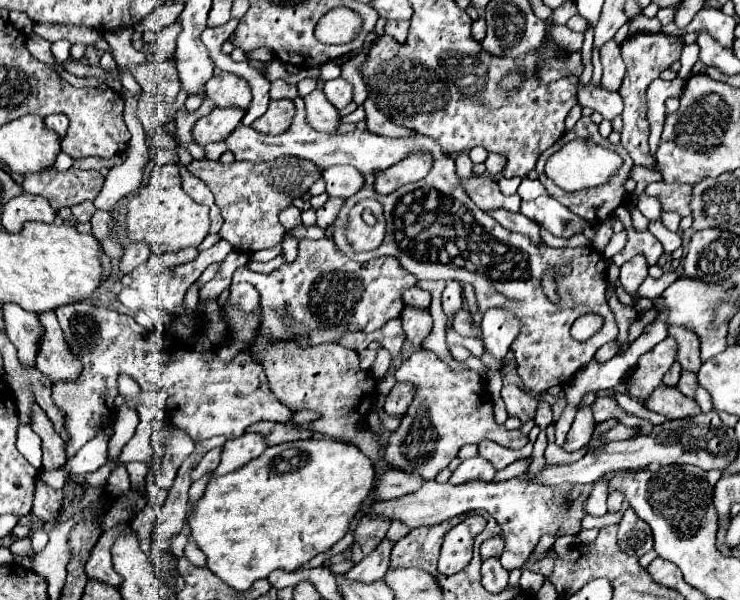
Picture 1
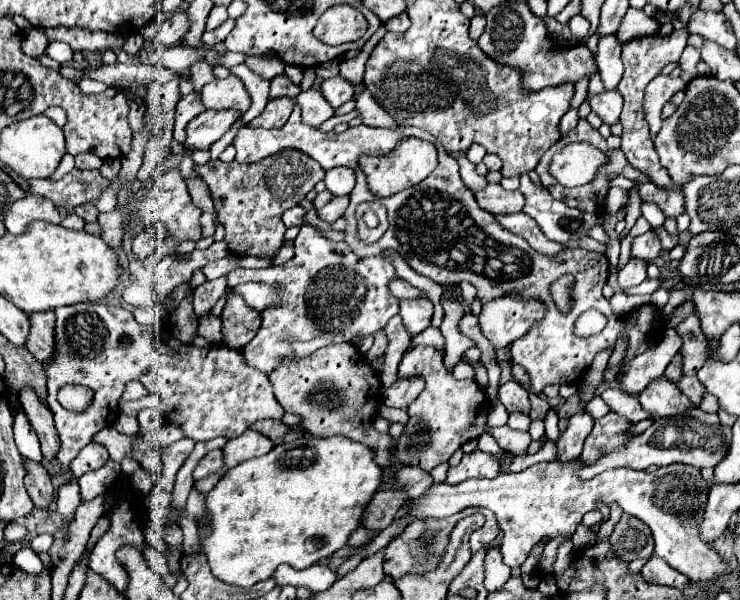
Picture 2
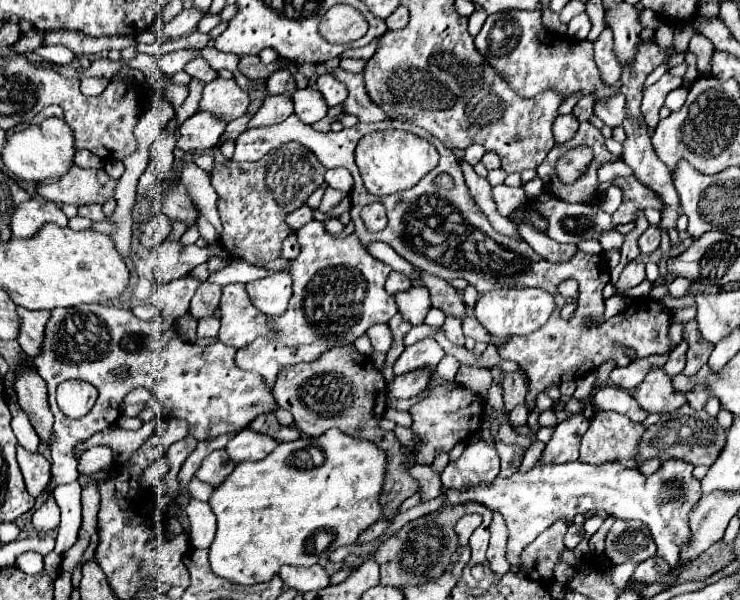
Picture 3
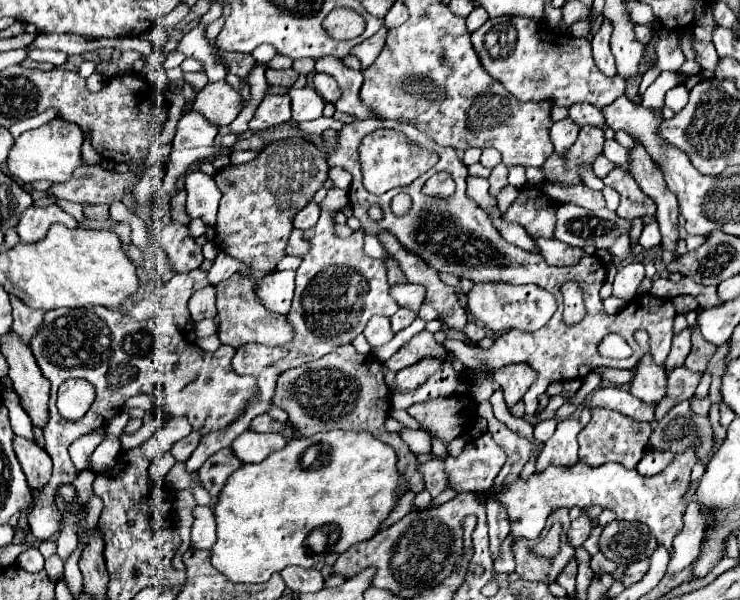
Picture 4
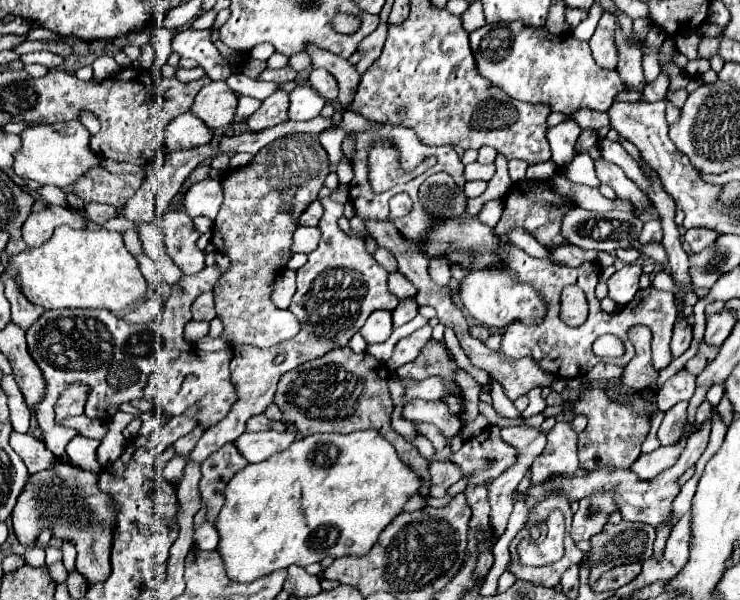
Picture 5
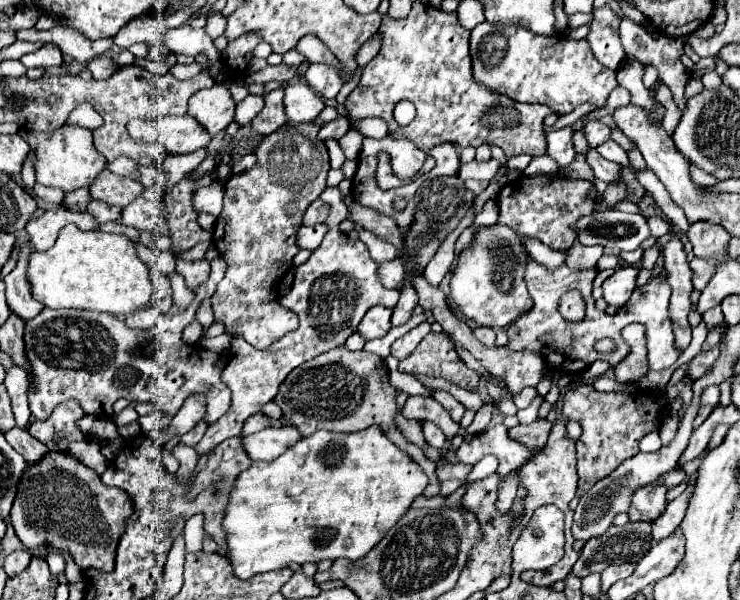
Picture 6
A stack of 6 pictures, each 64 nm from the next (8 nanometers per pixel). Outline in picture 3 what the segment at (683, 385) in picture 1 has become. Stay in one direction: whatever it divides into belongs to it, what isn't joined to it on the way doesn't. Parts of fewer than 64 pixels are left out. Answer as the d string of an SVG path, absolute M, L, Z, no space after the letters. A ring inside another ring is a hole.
M696 384L696 386L686 394L686 398L688 398L688 404L690 404L694 410L702 410L704 404L706 404L706 400L708 400L708 392L706 392L706 388L704 388L702 384Z

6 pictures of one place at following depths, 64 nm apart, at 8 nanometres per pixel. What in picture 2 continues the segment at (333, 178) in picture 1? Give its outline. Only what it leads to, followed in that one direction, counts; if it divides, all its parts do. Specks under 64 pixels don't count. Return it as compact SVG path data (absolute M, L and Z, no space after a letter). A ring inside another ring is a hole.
M336 166L332 170L326 170L326 190L334 196L348 196L356 186L356 174L348 166Z

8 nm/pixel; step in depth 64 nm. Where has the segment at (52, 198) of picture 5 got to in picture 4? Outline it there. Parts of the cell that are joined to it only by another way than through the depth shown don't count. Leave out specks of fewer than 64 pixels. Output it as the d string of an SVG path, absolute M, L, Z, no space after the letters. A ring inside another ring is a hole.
M51 196L55 203L60 206L65 212L73 216L77 221L82 221L85 219L83 213L83 205L80 203L70 202L68 200L60 200Z

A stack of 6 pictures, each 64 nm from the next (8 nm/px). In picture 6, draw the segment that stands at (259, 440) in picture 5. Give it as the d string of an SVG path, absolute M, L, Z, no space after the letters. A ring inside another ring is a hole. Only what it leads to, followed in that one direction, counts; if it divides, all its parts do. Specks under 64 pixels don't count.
M292 426L264 428L256 434L242 436L242 446L250 460L274 460L284 454L284 450L294 446L300 438L300 432Z

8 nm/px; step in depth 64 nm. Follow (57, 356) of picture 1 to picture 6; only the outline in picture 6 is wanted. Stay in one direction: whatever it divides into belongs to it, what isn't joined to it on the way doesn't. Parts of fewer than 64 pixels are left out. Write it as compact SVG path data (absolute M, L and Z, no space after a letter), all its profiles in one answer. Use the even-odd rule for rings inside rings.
M24 242L16 268L4 278L4 282L6 282L6 300L8 300L8 304L12 308L12 312L16 316L20 316L24 322L32 320L34 316L38 316L44 310L44 304L36 302L32 298L30 284L26 280L26 262L28 262L30 252L32 252L30 244Z

